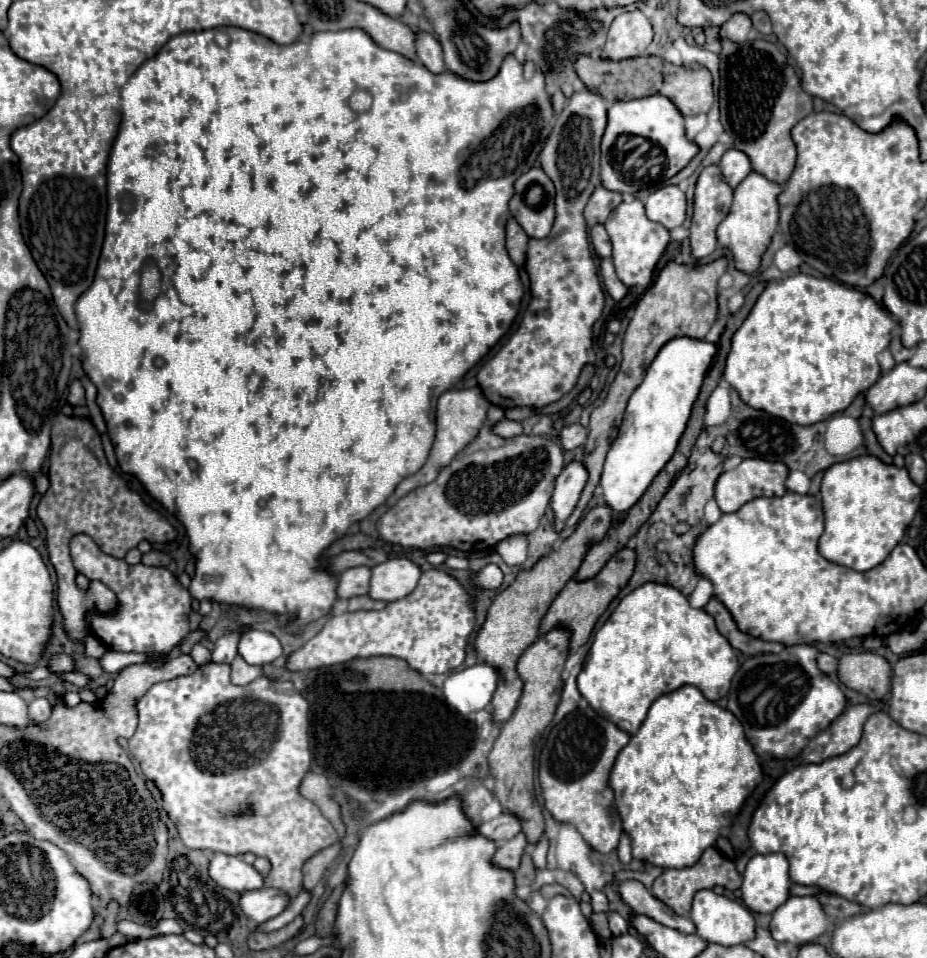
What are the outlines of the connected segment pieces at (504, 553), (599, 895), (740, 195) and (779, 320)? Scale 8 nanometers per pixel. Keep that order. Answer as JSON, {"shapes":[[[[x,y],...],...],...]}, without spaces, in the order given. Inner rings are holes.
{"shapes":[[[[510,536],[496,546],[496,552],[508,566],[518,566],[527,558],[528,541],[526,536]]],[[[596,890],[596,892],[592,892],[592,910],[594,912],[608,912],[608,898],[606,898],[606,894],[604,892],[600,892],[600,890]]],[[[750,172],[742,184],[734,190],[734,202],[728,216],[718,224],[716,238],[722,248],[728,248],[734,256],[736,270],[752,274],[758,270],[762,254],[766,252],[770,238],[778,226],[778,194],[782,192],[780,184],[766,180],[758,172]]],[[[808,274],[772,280],[732,338],[724,380],[750,408],[764,410],[790,424],[810,426],[846,410],[860,392],[866,392],[878,380],[880,366],[876,356],[890,344],[892,328],[894,318],[874,298],[856,288]]]]}

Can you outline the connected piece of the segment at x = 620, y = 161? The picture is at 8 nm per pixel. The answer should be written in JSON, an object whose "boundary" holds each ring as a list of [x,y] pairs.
{"boundary":[[[652,94],[636,100],[618,100],[608,108],[608,126],[602,138],[602,182],[620,194],[658,188],[664,180],[676,176],[698,152],[700,146],[688,140],[684,116],[670,98]]]}

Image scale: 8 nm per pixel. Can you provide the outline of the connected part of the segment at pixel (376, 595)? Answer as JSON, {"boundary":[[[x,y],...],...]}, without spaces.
{"boundary":[[[390,558],[372,568],[368,596],[374,600],[384,600],[384,602],[400,600],[416,588],[420,576],[422,572],[412,560]]]}

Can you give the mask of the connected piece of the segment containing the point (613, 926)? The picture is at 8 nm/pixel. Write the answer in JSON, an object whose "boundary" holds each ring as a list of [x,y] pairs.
{"boundary":[[[608,912],[608,922],[610,922],[610,930],[614,936],[628,932],[628,922],[618,912]]]}

